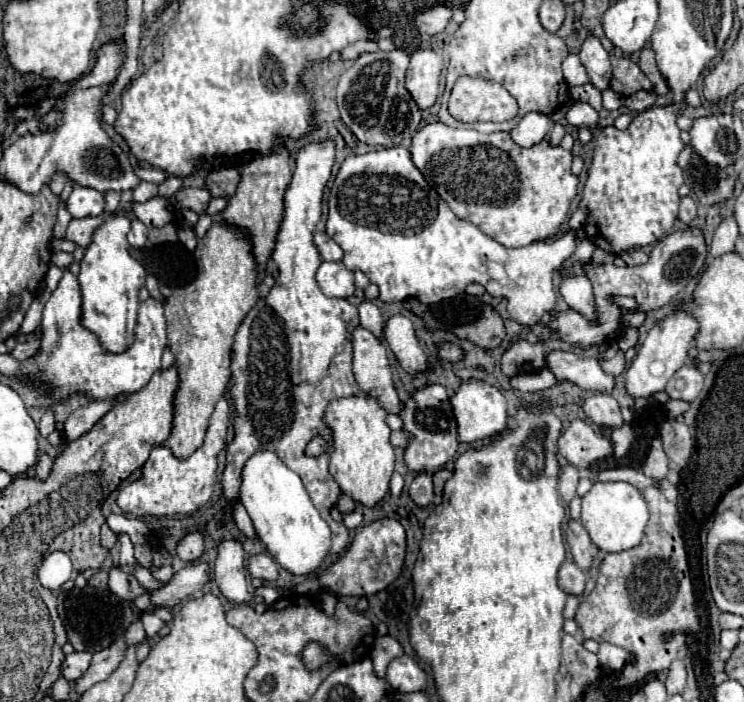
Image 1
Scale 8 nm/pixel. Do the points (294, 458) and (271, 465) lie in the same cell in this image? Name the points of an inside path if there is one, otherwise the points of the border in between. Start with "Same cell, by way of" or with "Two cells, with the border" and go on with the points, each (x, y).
Two cells, with the border (239, 502), (242, 471), (246, 461), (253, 457), (254, 453), (270, 450), (276, 453), (292, 471), (298, 473), (316, 509)

